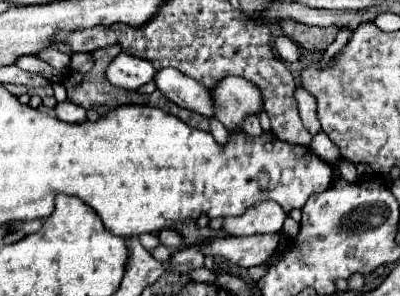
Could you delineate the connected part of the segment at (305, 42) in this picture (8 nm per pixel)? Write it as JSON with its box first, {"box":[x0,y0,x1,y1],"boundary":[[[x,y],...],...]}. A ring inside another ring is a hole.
{"box":[280,21,338,51],"boundary":[[[284,21],[280,27],[282,27],[284,35],[288,35],[292,41],[300,43],[308,51],[324,51],[338,33],[338,27],[318,29],[318,27],[306,27],[296,21]]]}

